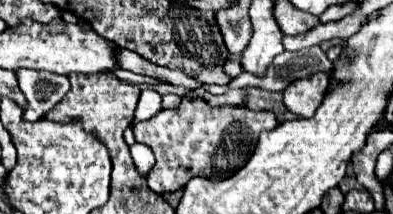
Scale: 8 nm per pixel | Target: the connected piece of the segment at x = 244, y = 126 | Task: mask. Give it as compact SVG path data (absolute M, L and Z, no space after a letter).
M184 101L170 111L160 111L148 121L132 125L138 143L152 149L156 165L148 175L148 187L158 193L174 193L184 189L192 177L222 181L224 175L234 175L252 157L258 135L278 125L272 111L250 109L208 109L204 101Z

